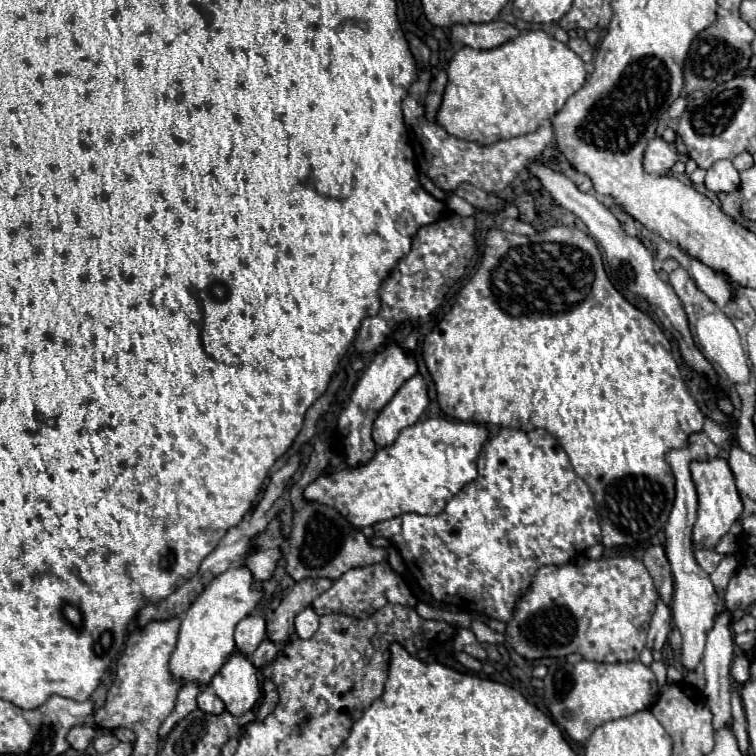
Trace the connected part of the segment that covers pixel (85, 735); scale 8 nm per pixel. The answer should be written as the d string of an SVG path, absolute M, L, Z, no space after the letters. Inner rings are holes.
M75 726L67 734L67 742L75 750L85 750L93 738L95 738L95 728L89 728L89 726Z

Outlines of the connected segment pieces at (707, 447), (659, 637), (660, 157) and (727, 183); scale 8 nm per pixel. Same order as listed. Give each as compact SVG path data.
M693 432L689 436L689 442L685 448L679 450L669 450L665 460L673 470L675 476L675 502L673 502L673 510L669 516L669 522L665 526L665 552L671 564L671 572L673 572L673 582L675 582L675 592L673 592L673 604L671 604L671 612L673 612L673 622L677 626L677 630L683 636L683 648L681 648L681 660L683 664L693 670L703 656L703 648L705 648L705 638L707 632L713 628L713 620L717 614L717 602L719 596L709 580L709 574L697 564L695 556L693 556L693 524L697 520L697 492L695 492L695 484L691 480L691 472L689 472L689 464L691 460L709 460L717 456L717 446L707 438L707 434L701 432Z
M653 616L649 632L647 632L647 648L661 650L669 632L671 632L671 618L655 618Z
M653 138L643 156L643 170L647 174L667 174L671 166L679 160L679 154L663 138Z
M717 160L705 176L705 186L711 192L733 192L739 188L739 172L731 160Z

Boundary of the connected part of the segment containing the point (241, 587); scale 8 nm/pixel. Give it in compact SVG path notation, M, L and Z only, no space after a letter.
M245 564L231 566L227 572L215 576L199 594L199 598L191 604L191 608L183 614L177 648L171 654L169 664L173 676L183 678L187 682L197 680L201 684L209 684L211 678L219 672L221 664L225 664L225 660L235 650L233 632L237 622L253 612L253 608L261 602L263 594L265 592L261 582L255 580L255 576Z

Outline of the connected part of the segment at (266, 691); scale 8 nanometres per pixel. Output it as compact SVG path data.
M265 680L265 684L263 684L263 700L261 700L259 708L257 708L257 714L259 714L259 716L271 714L273 708L277 706L277 702L279 702L279 698L277 698L277 690L275 690L273 682Z

